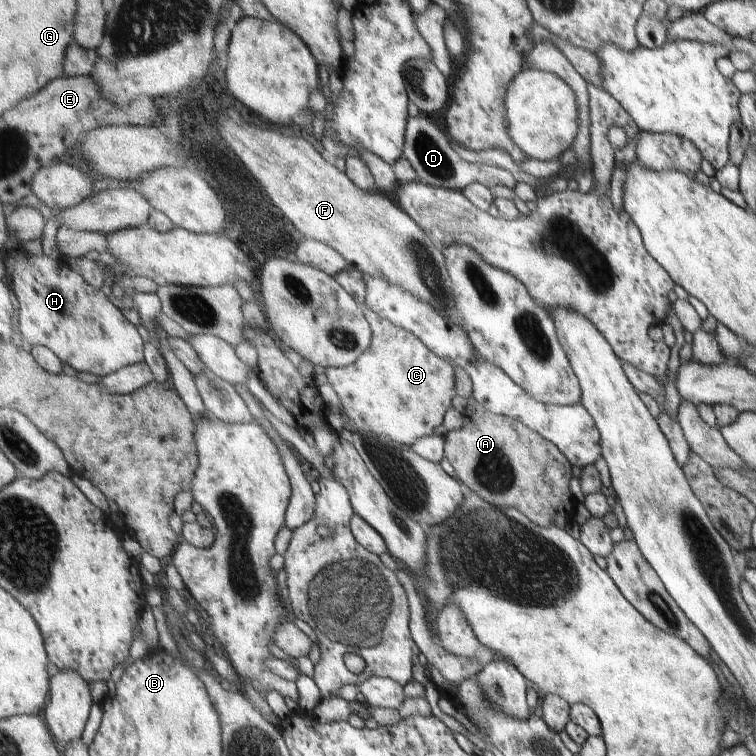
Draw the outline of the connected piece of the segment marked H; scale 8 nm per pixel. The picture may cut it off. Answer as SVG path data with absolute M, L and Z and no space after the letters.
M42 254L20 258L19 255L14 255L5 260L5 270L8 282L19 302L16 330L20 332L21 340L28 342L31 347L49 347L75 370L90 372L99 377L145 360L145 340L139 334L137 326L121 314L121 309L113 304L106 290L89 284L63 257L51 259Z

